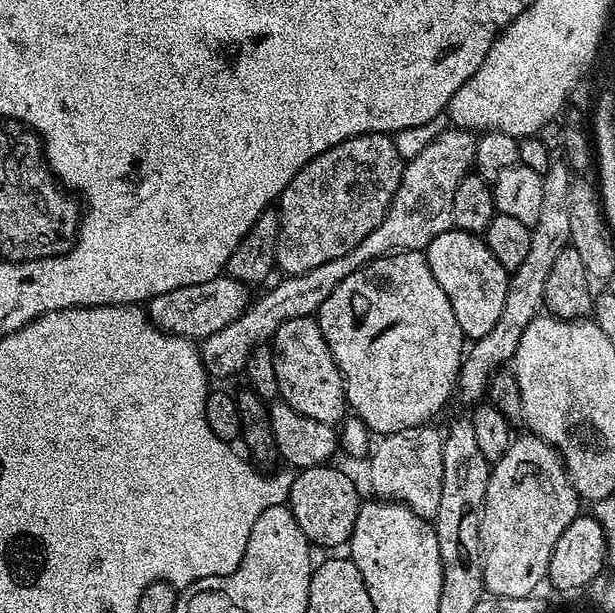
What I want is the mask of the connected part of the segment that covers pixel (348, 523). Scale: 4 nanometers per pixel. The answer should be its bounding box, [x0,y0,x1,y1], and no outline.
[288,465,360,548]

